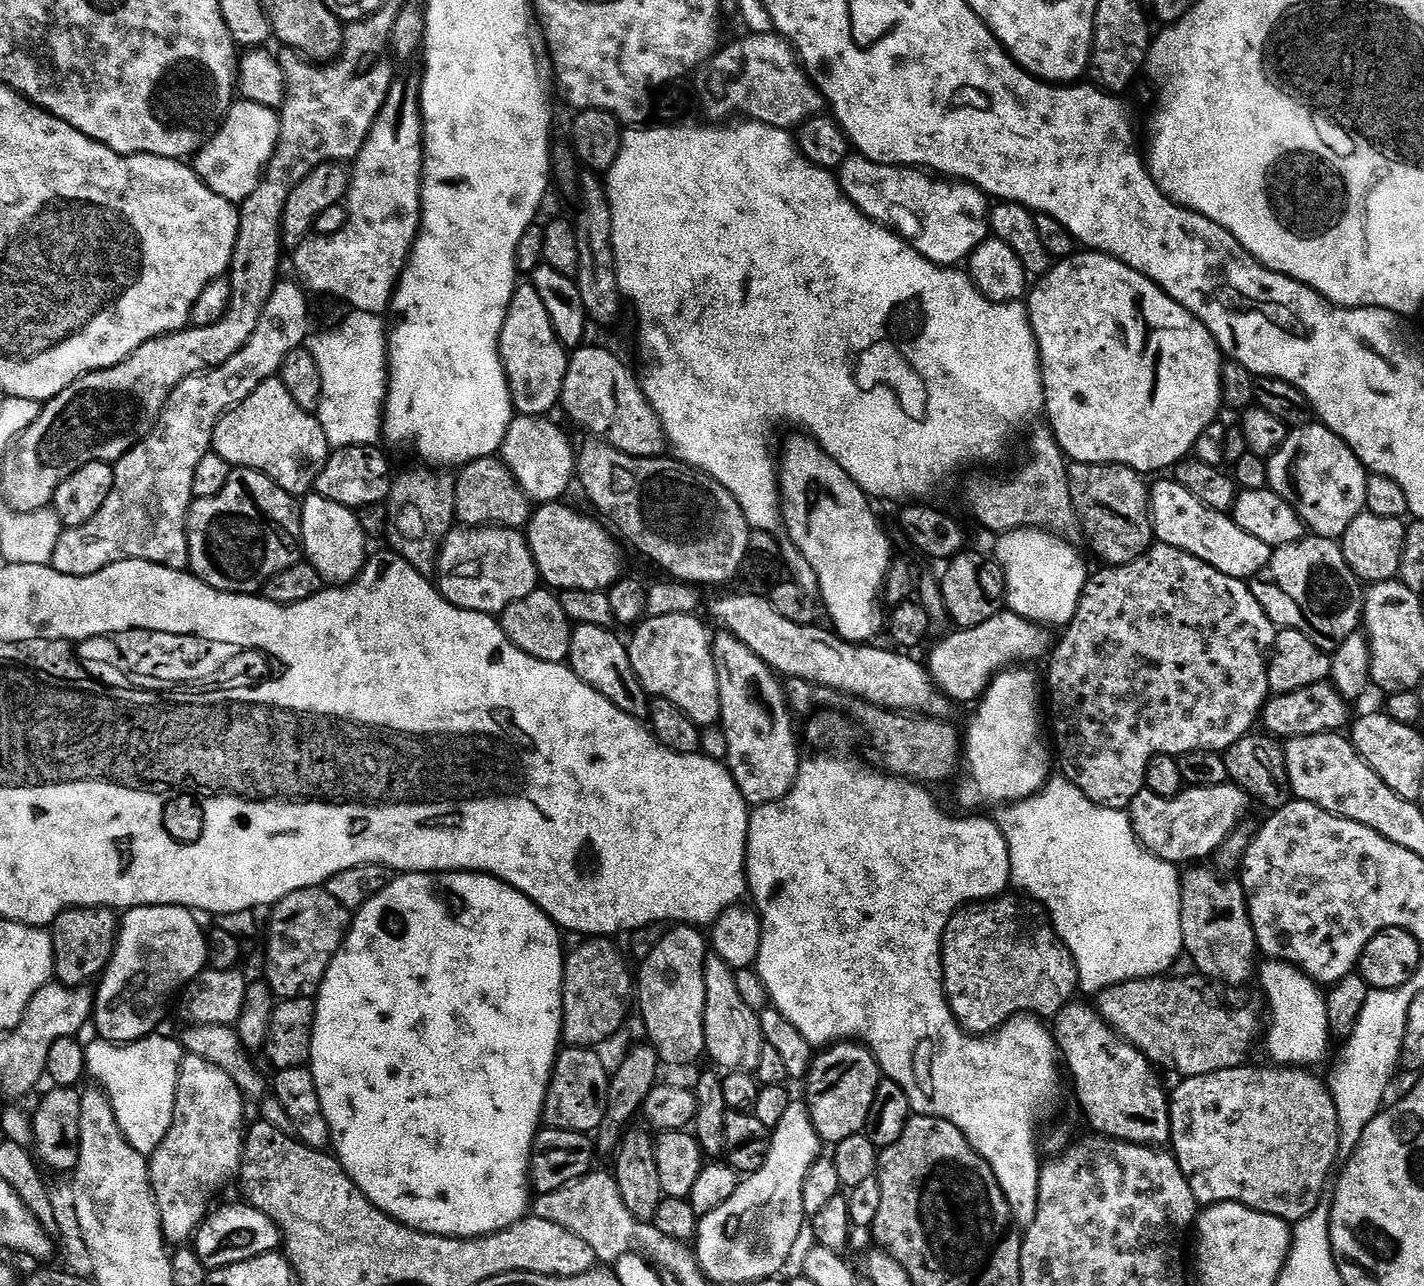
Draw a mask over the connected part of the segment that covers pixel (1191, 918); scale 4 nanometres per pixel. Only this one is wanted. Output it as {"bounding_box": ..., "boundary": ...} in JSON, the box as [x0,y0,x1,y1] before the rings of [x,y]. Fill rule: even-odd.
{"bounding_box":[1181,866,1258,986],"boundary":[[[1194,866],[1190,873],[1185,873],[1185,876],[1181,879],[1181,924],[1183,926],[1183,934],[1185,939],[1191,940],[1196,942],[1196,944],[1202,949],[1202,952],[1206,952],[1208,954],[1208,958],[1210,958],[1210,962],[1212,962],[1212,975],[1210,976],[1211,979],[1223,979],[1224,981],[1228,982],[1232,986],[1240,986],[1246,983],[1251,974],[1253,977],[1254,974],[1254,956],[1258,954],[1257,943],[1256,943],[1256,936],[1253,932],[1253,926],[1251,924],[1250,918],[1250,905],[1249,905],[1249,897],[1248,892],[1245,892],[1243,886],[1236,880],[1226,880],[1224,878],[1220,878],[1216,873],[1212,872],[1208,868],[1196,868],[1200,866]],[[1226,914],[1227,922],[1226,924],[1215,924],[1216,920]]]}

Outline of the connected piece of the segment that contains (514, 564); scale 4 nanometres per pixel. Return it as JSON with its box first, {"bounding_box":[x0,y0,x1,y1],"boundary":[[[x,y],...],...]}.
{"bounding_box":[442,525,538,615],"boundary":[[[469,525],[451,529],[442,551],[450,558],[474,556],[474,554],[488,554],[488,570],[486,578],[482,580],[484,589],[478,584],[469,589],[465,597],[465,604],[470,609],[476,609],[490,615],[500,614],[512,600],[525,600],[538,588],[537,559],[533,547],[526,544],[517,529],[505,530],[501,525]]]}

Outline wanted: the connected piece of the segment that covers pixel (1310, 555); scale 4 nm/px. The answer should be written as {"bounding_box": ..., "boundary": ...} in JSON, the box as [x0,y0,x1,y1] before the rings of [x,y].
{"bounding_box":[1262,536,1365,650],"boundary":[[[1272,536],[1266,540],[1267,544],[1273,547],[1272,553],[1270,554],[1270,560],[1262,571],[1262,579],[1264,578],[1264,596],[1262,600],[1265,605],[1268,605],[1268,613],[1271,618],[1273,625],[1277,629],[1283,630],[1285,628],[1297,628],[1300,632],[1304,632],[1318,645],[1321,649],[1332,650],[1339,649],[1340,645],[1344,641],[1349,640],[1350,637],[1357,635],[1358,629],[1356,628],[1360,624],[1360,619],[1364,616],[1364,588],[1365,585],[1362,583],[1359,576],[1354,574],[1354,570],[1346,562],[1346,554],[1344,553],[1343,547],[1339,543],[1336,544],[1332,540],[1323,540],[1320,536],[1312,536],[1309,540],[1296,540],[1293,544],[1284,544],[1279,548],[1277,545],[1277,537]]]}

